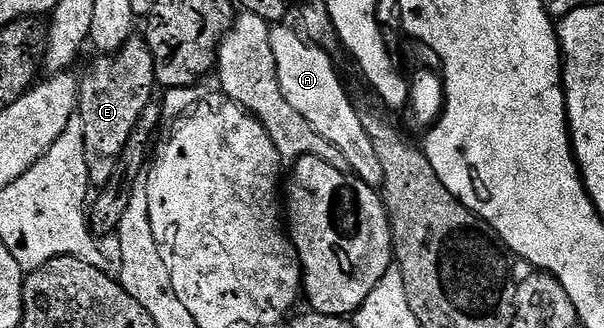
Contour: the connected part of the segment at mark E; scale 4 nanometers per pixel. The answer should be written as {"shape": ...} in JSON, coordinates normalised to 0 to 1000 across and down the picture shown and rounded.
{"shape":[[[217,116],[199,152],[185,165],[167,165],[162,183],[149,201],[131,244],[131,351],[137,372],[137,445],[141,448],[141,491],[149,564],[166,579],[180,561],[184,530],[190,518],[190,494],[197,470],[204,470],[204,445],[210,445],[210,421],[224,396],[230,372],[230,348],[255,302],[253,268],[260,256],[253,168],[237,116]]]}

